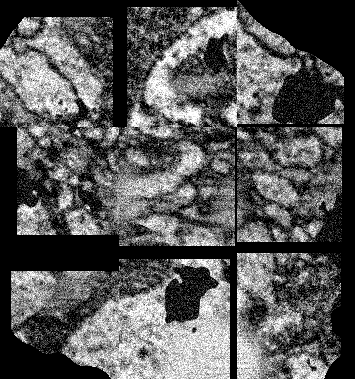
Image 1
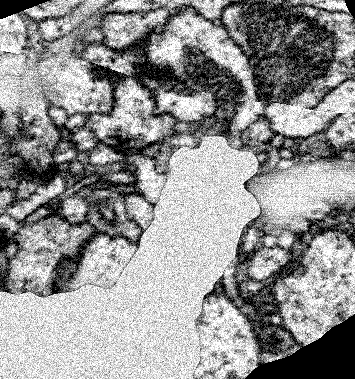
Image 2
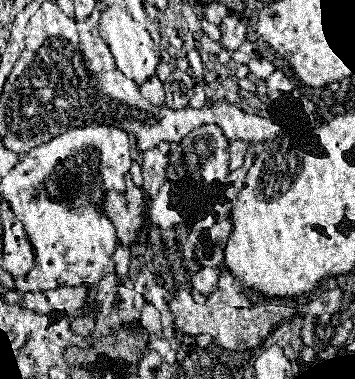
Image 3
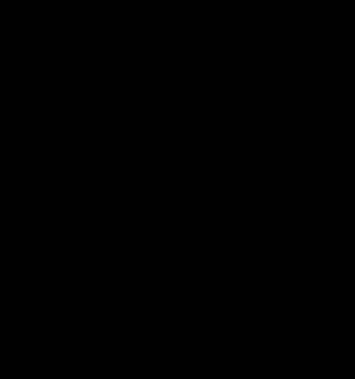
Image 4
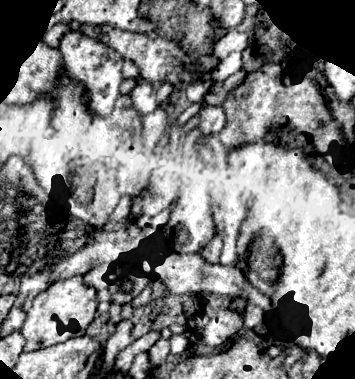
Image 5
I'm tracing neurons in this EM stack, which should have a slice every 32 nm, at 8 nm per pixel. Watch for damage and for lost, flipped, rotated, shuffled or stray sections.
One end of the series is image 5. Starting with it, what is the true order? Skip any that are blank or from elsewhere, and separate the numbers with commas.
5, 2, 3, 1

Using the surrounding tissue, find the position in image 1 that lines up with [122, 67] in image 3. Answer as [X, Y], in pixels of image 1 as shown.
[68, 86]

